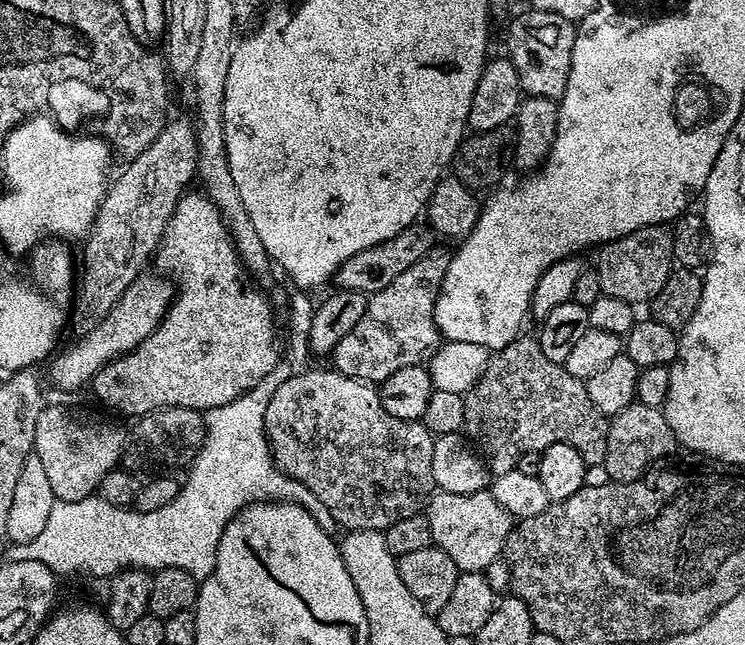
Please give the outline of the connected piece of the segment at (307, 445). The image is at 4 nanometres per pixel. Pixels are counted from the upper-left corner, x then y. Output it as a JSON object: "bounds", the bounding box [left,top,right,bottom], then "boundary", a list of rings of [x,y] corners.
{"bounds":[264,370,434,532],"boundary":[[[302,370],[297,376],[284,380],[272,395],[270,406],[267,407],[267,421],[264,428],[268,431],[268,442],[275,463],[279,465],[284,475],[303,484],[312,492],[317,501],[320,499],[321,506],[344,527],[344,530],[357,532],[363,528],[369,528],[375,532],[383,532],[385,528],[394,526],[394,522],[400,521],[401,518],[421,515],[434,492],[432,483],[432,441],[434,437],[432,433],[424,427],[423,423],[394,418],[394,414],[386,414],[380,401],[379,391],[371,383],[343,376],[341,372],[335,370],[327,371],[308,372],[308,370]]]}

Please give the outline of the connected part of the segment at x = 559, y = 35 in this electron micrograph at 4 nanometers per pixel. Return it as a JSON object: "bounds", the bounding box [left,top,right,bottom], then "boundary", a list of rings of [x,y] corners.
{"bounds":[507,7,577,101],"boundary":[[[533,7],[527,11],[518,13],[508,24],[507,59],[511,60],[514,70],[518,70],[520,91],[524,96],[541,96],[559,101],[572,73],[572,51],[577,25],[562,18],[562,14],[550,14]]]}

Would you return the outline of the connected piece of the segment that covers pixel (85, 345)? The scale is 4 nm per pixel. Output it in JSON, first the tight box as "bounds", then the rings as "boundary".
{"bounds":[48,275,174,392],"boundary":[[[141,275],[134,278],[134,282],[130,282],[122,299],[110,310],[110,314],[106,314],[106,318],[94,330],[85,333],[78,344],[51,361],[52,370],[48,376],[58,391],[76,392],[79,388],[87,389],[92,379],[110,361],[125,356],[127,352],[133,352],[142,342],[146,342],[150,334],[154,334],[156,327],[164,321],[164,316],[171,308],[174,299],[174,288],[169,277],[159,275]]]}

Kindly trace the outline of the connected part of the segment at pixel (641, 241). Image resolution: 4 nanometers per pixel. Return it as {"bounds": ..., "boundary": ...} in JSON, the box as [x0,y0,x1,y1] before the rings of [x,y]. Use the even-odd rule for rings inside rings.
{"bounds":[594,224,676,306],"boundary":[[[664,224],[638,226],[630,234],[603,245],[596,254],[594,271],[598,274],[601,293],[630,305],[640,306],[643,300],[645,303],[654,299],[658,290],[666,286],[666,278],[670,278],[674,270],[676,255],[672,228]]]}

